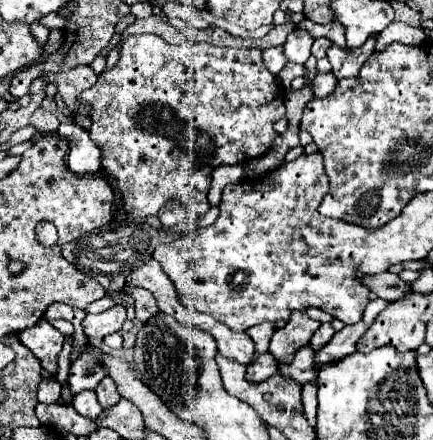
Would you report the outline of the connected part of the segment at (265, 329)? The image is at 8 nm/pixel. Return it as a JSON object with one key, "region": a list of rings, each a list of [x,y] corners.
{"region":[[[264,322],[259,325],[249,328],[246,333],[254,340],[255,353],[251,362],[256,356],[268,351],[271,337],[274,333],[275,324],[271,322]]]}

